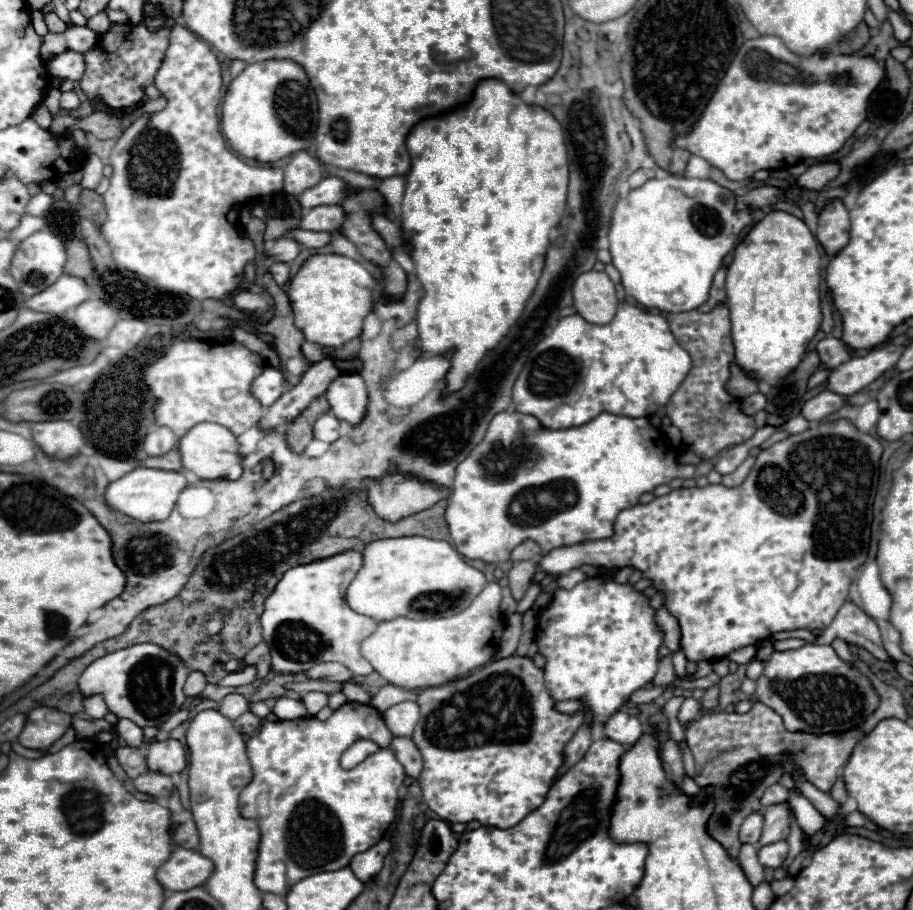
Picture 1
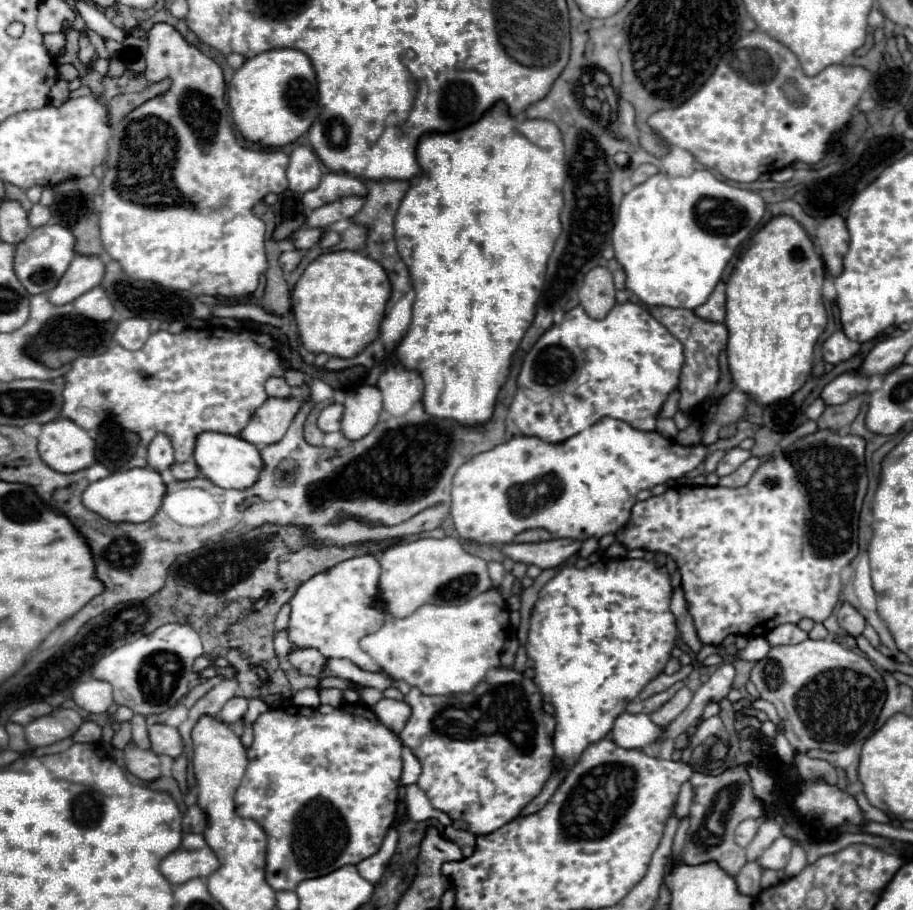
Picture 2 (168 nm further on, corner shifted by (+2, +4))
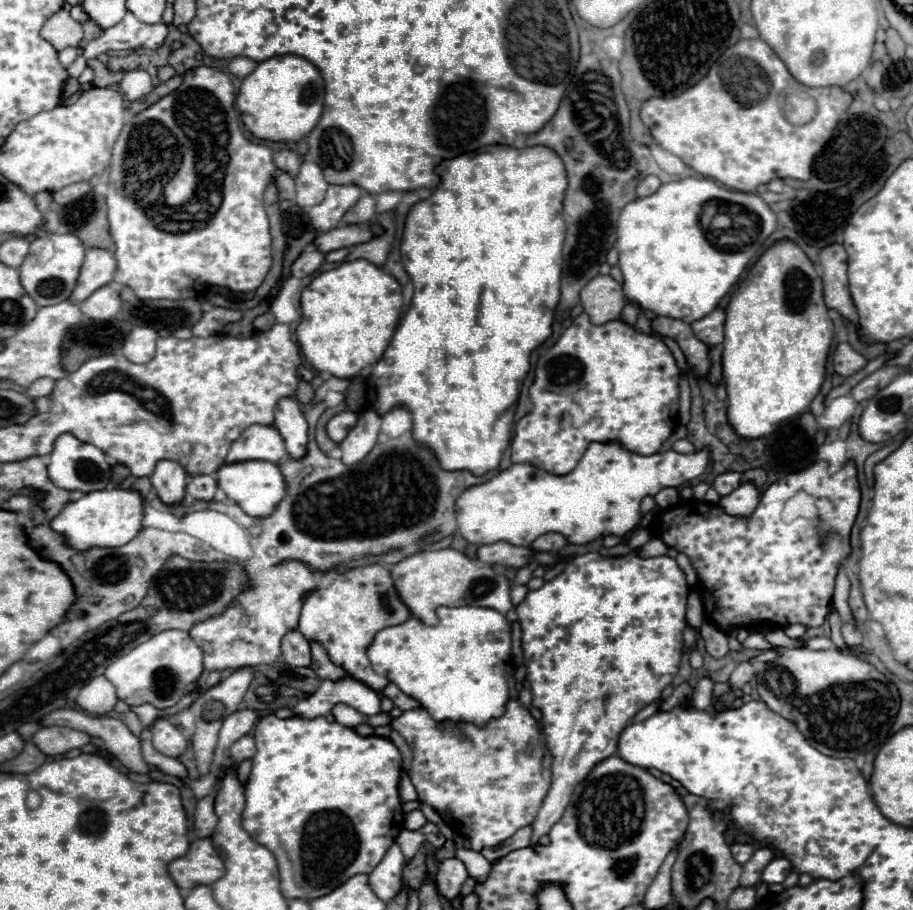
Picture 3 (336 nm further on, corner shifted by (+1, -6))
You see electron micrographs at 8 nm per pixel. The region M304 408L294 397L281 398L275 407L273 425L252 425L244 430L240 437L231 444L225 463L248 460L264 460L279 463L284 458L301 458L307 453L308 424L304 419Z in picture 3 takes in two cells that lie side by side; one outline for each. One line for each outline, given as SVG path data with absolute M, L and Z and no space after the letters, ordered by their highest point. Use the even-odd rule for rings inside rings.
M294 397L281 398L274 410L273 426L282 434L289 457L301 458L307 453L309 427L303 411Z
M252 425L231 444L225 463L264 460L279 463L287 458L282 434L273 425Z

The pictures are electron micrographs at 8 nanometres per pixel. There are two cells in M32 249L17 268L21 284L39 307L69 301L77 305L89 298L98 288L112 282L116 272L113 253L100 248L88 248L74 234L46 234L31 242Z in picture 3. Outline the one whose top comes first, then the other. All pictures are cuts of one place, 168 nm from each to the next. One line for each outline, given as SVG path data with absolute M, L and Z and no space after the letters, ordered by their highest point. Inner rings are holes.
M46 234L31 242L32 249L21 266L17 268L21 284L28 296L39 307L69 301L75 289L86 248L74 234Z
M95 247L88 248L69 302L80 305L98 288L110 284L114 278L114 272L116 272L116 265L111 251Z

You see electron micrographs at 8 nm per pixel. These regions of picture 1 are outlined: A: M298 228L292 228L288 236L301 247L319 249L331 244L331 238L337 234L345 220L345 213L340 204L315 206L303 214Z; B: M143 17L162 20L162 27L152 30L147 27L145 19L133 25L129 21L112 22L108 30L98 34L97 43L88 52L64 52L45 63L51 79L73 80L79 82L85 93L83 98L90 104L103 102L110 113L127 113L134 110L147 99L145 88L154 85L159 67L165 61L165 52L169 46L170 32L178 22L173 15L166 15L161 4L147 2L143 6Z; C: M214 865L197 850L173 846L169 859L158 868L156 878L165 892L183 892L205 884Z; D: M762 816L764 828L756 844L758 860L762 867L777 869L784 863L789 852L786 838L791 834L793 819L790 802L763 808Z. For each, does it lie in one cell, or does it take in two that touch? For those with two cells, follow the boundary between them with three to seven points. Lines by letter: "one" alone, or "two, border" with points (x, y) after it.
A: two, border (299, 227), (327, 231), (333, 234)
B: two, border (82, 53), (85, 66), (78, 81)
C: one
D: two, border (785, 840), (773, 840), (758, 847)

